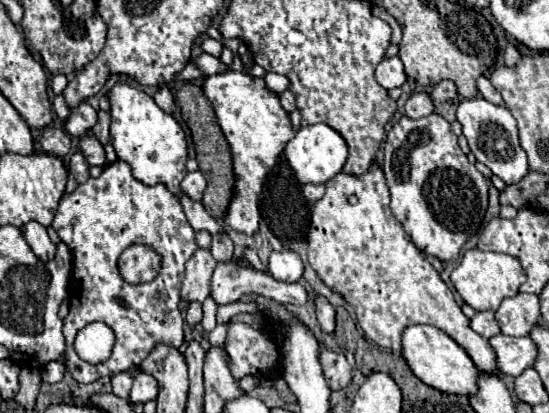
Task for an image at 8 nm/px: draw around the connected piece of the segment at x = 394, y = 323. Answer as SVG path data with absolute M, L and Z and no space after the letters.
M376 160L360 176L340 172L328 180L326 194L312 208L308 230L310 266L332 292L338 292L354 308L364 334L380 348L402 352L404 328L430 324L456 340L480 372L500 374L488 338L470 328L470 320L462 314L452 290L412 244L388 204L390 192Z

